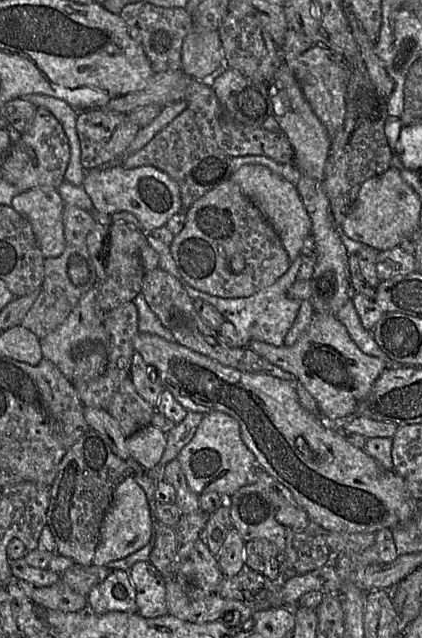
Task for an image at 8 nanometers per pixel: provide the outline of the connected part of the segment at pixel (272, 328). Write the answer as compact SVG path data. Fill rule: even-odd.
M151 236L147 237L147 244L153 248L159 256L159 268L175 277L183 286L192 300L200 299L212 305L218 312L235 327L237 335L247 343L252 341L262 341L275 346L283 345L284 338L292 327L298 310L304 300L289 299L288 289L297 281L297 274L302 263L302 256L297 257L290 265L289 269L277 282L258 293L244 298L220 298L191 287L181 276L177 265L170 252L170 247Z

